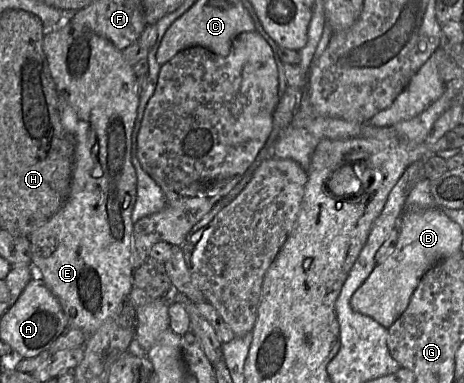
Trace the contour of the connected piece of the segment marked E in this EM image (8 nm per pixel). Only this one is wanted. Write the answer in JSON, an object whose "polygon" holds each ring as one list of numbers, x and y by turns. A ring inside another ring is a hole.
{"polygon":[[69,17,61,24,48,29,43,39,43,50,48,62,51,77,55,83,62,126,70,132,76,140,75,161,72,172,70,193,63,207,49,220,33,230,28,236,31,246,31,260,35,274,45,283,47,288,58,299,68,319,68,326,82,330,89,338,108,319,118,316,125,300,132,290,133,268,131,264,131,244,134,223,132,212,137,198,137,176,131,160,131,135,137,116,139,93,137,90,137,76,133,66,124,59,122,50,116,48,108,39,82,26,73,26]]}

